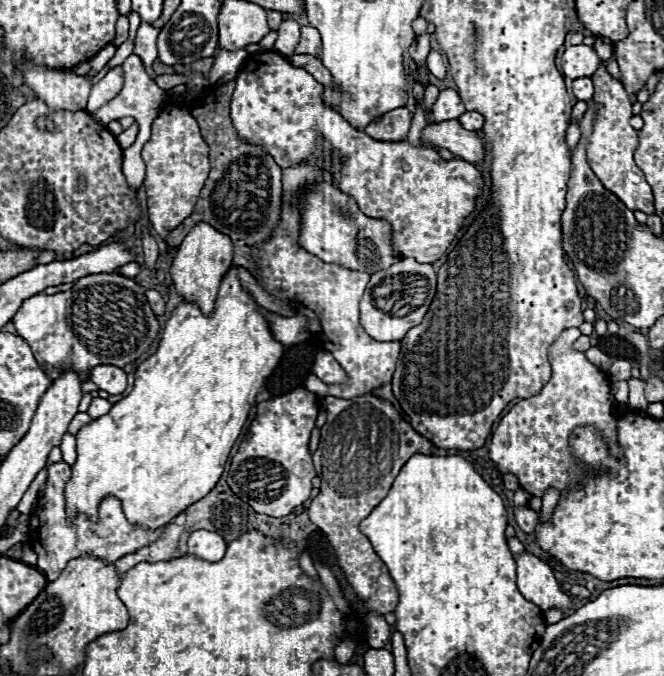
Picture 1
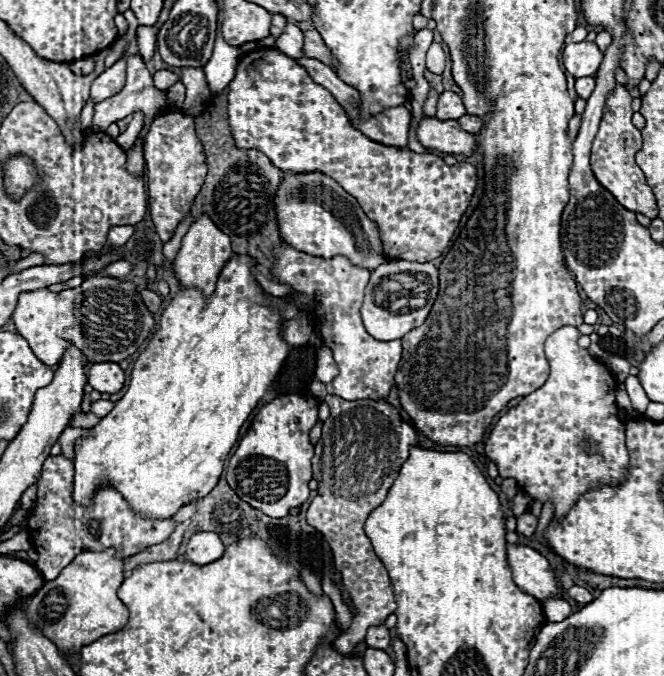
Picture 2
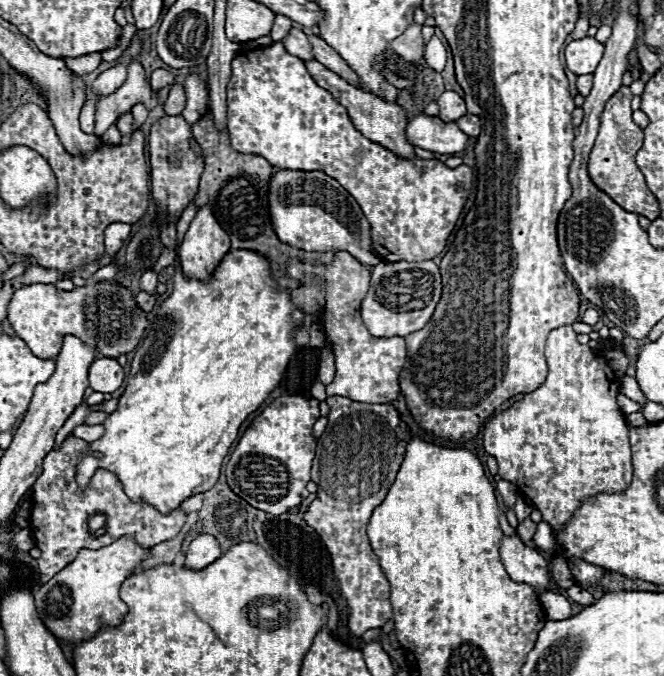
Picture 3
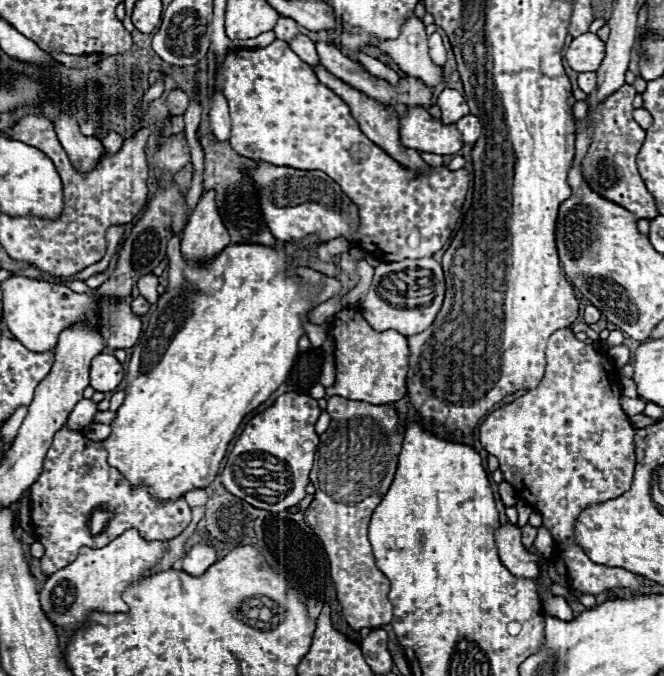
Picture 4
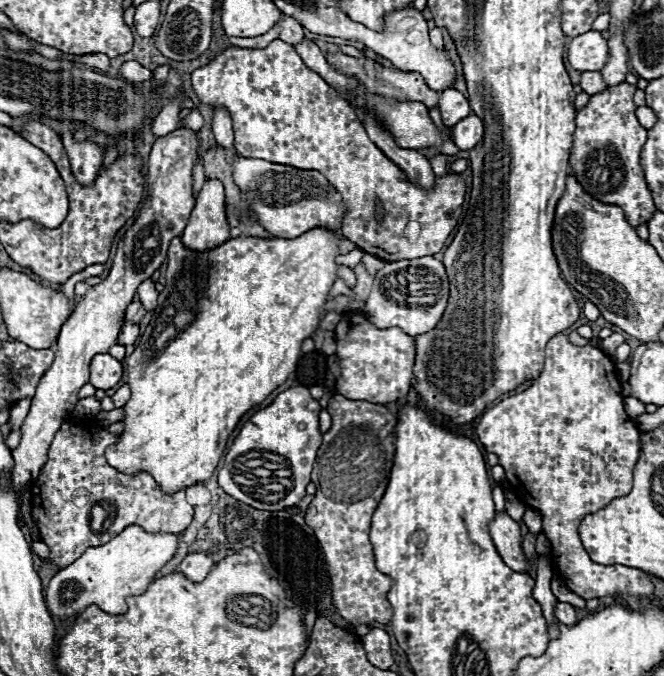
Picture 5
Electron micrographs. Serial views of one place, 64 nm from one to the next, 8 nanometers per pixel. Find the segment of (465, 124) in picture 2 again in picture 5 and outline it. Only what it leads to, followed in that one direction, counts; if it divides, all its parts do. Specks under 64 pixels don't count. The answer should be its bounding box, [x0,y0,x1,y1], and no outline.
[452,114,484,150]

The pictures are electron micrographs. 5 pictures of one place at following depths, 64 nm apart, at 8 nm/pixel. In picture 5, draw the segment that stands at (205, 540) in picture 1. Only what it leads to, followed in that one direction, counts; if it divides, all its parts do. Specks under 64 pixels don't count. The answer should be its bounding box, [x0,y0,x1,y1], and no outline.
[178,552,214,584]

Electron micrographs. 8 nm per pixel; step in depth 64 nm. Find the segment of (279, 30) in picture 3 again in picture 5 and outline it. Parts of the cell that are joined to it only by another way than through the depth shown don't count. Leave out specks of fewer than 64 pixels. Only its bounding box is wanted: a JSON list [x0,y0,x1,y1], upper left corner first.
[280,18,304,46]

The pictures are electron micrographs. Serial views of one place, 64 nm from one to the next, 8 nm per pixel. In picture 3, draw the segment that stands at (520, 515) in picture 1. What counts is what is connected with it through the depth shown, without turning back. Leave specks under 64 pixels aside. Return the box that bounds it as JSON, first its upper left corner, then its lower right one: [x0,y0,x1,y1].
[516,518,536,544]

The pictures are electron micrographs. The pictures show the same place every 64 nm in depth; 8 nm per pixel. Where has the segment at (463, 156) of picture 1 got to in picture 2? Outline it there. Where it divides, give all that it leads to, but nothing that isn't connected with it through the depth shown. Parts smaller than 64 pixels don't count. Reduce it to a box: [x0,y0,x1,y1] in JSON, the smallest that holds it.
[416,118,476,156]

